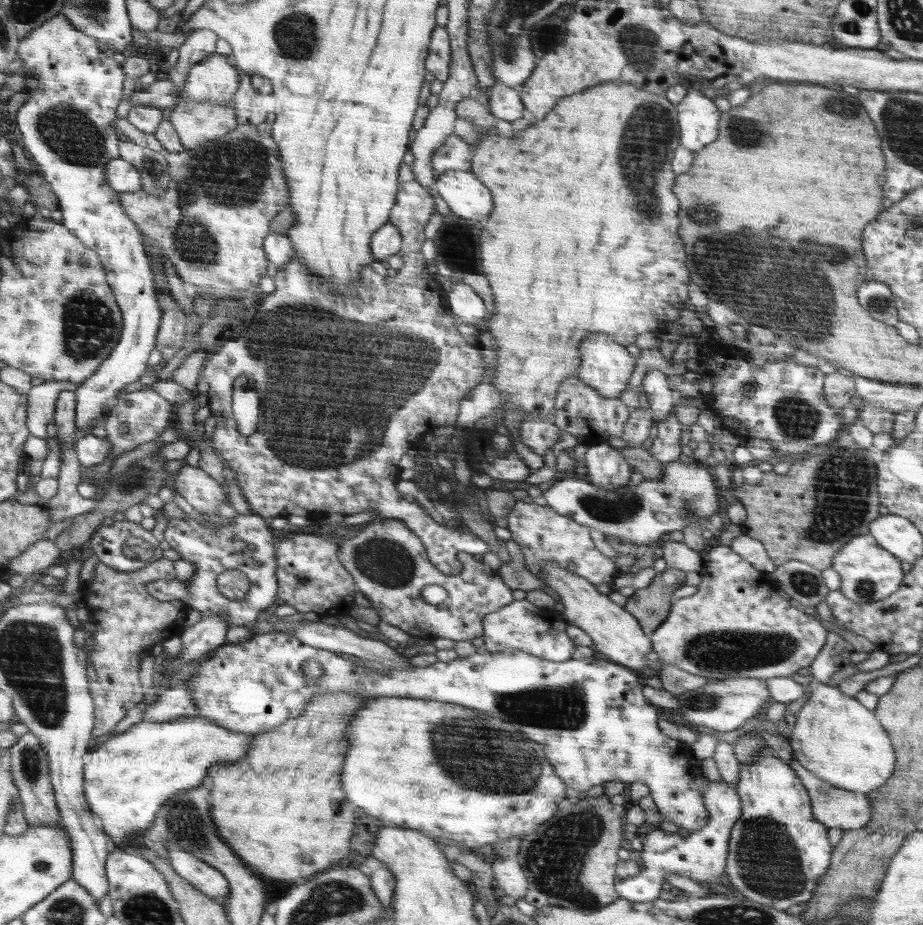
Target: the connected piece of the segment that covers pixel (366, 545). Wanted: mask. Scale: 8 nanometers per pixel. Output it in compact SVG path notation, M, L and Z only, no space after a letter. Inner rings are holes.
M375 520L367 523L353 538L339 542L338 560L354 579L354 589L370 600L380 621L398 626L410 636L472 641L483 635L483 619L488 614L515 601L512 590L504 584L498 572L476 562L470 553L462 551L458 554L466 569L458 574L444 574L431 562L423 540L402 521ZM430 584L446 588L448 598L444 604L432 606L422 600L422 588Z

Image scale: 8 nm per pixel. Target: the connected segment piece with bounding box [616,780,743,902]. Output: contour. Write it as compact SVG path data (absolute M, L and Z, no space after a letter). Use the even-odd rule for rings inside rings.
M724 780L708 782L702 790L704 808L708 810L709 824L698 833L690 833L686 838L680 835L666 835L660 830L641 839L644 847L642 851L634 854L641 865L639 874L622 880L616 891L621 898L632 902L650 902L660 897L662 884L666 883L666 875L675 873L688 877L693 881L707 886L706 881L718 879L726 865L726 854L730 853L731 831L737 822L736 818L742 816L743 804L740 802L739 792L736 787L728 786Z

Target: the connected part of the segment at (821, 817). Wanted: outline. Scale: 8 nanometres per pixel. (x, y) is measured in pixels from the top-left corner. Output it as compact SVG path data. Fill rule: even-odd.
M791 759L790 766L796 774L803 779L804 786L811 791L812 808L815 810L815 818L824 826L842 831L862 829L873 818L871 800L867 793L847 791L835 787L832 783L818 778L812 771L806 770L796 759Z

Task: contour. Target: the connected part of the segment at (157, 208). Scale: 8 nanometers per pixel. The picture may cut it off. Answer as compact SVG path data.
M120 118L118 127L126 140L161 152L171 164L172 185L162 197L157 198L144 191L120 194L128 215L149 238L153 250L162 248L166 260L176 264L180 276L196 286L200 296L208 294L214 298L246 299L260 292L260 278L267 276L268 270L263 243L270 231L270 220L291 204L290 187L284 174L282 154L272 135L272 125L266 121L257 125L241 124L232 133L210 142L206 147L186 148L182 152L168 150L155 134L143 132L128 118Z

